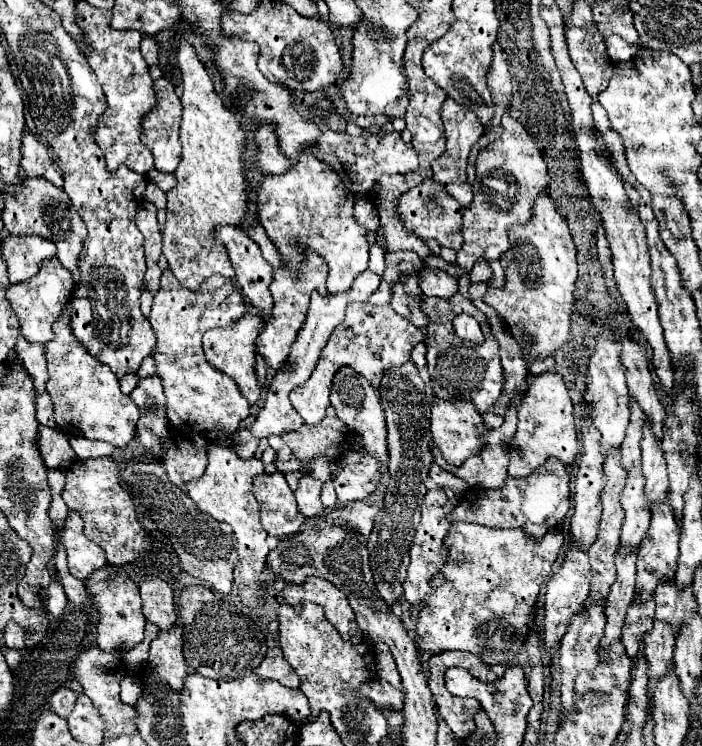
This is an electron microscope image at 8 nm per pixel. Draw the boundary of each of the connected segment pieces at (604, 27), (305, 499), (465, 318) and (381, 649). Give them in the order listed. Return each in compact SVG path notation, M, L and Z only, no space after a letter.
M600 2L592 8L596 26L600 30L600 34L604 38L608 38L610 34L618 34L620 38L624 38L628 44L638 46L638 52L644 50L644 46L640 44L640 36L634 28L634 14L628 8L618 8L612 2Z
M302 474L298 488L294 490L296 502L298 502L298 510L306 516L306 518L314 518L324 514L324 504L320 500L320 492L322 492L322 480L310 476L310 474Z
M458 314L458 316L452 320L452 328L454 328L454 332L456 332L460 338L464 338L464 340L472 340L472 342L478 342L478 344L484 340L478 322L476 322L472 316L468 316L468 314Z
M376 644L376 666L378 666L378 676L380 678L390 682L396 689L401 688L401 677L396 670L396 662L392 658L392 652L390 652L388 644Z

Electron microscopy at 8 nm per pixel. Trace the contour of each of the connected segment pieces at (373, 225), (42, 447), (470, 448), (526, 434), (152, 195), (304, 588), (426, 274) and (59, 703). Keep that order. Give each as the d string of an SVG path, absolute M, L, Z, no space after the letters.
M356 198L354 218L359 225L364 226L368 231L376 233L380 227L377 209L368 199Z
M38 426L38 450L40 450L40 456L44 460L44 464L48 468L56 468L56 466L68 466L76 460L76 454L72 450L72 446L68 444L68 438L66 436L48 436L50 434L50 428L46 426Z
M434 400L432 404L432 424L430 424L432 438L436 446L442 450L442 456L452 466L462 466L466 458L478 454L484 444L484 436L490 432L490 428L484 424L482 416L476 412L476 408L470 402L444 402Z
M544 372L530 380L518 404L518 430L508 446L508 452L510 452L508 474L514 478L530 476L532 470L536 470L536 466L544 464L544 460L548 458L558 458L566 466L574 464L578 456L576 426L574 426L574 416L572 416L570 394L560 374Z
M148 181L144 198L152 202L157 209L166 209L167 200L165 197L165 192L163 192L155 183Z
M314 576L306 578L306 582L302 584L286 582L282 596L296 612L300 612L306 602L320 604L324 608L326 620L338 630L342 640L356 642L356 644L362 642L362 630L354 620L352 606L346 594L340 592L332 582Z
M422 262L422 274L420 274L420 288L424 296L440 296L440 298L450 298L458 290L456 278L440 272L440 270L430 270Z
M58 688L52 694L50 704L56 710L56 714L60 714L62 718L68 718L70 712L74 710L74 704L76 704L76 692L72 692L70 688Z

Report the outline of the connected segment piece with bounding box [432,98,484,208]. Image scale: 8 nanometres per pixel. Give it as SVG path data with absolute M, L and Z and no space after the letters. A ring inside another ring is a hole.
M446 98L442 110L440 110L442 122L444 122L444 136L446 136L446 152L432 162L432 180L436 184L442 184L442 188L462 206L468 208L472 204L472 186L466 180L466 166L468 166L468 154L470 148L478 142L478 138L484 134L484 128L476 114L470 114L470 110L460 110L452 98Z

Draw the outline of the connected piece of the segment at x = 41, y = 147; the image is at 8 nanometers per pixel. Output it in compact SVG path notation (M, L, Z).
M24 132L24 136L22 136L22 160L20 160L20 166L22 166L24 174L26 174L26 178L42 176L42 178L48 178L52 184L62 186L62 176L54 168L50 148L44 142L40 142L38 136L32 134L32 132Z

